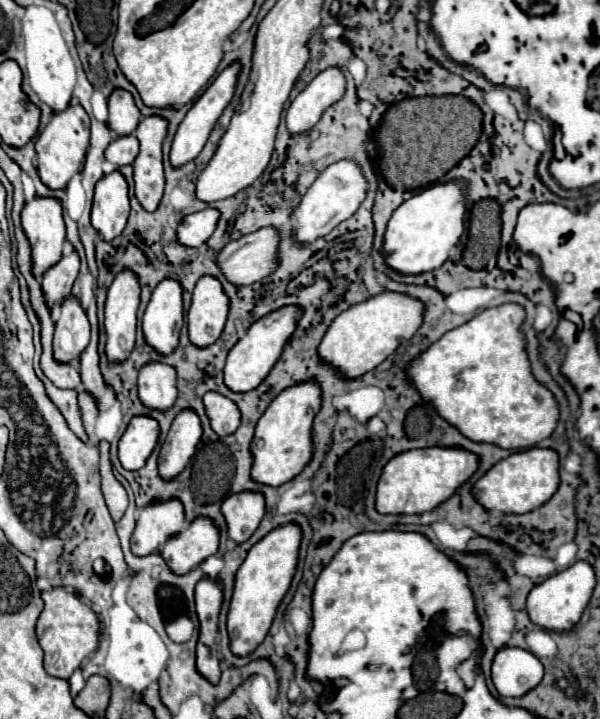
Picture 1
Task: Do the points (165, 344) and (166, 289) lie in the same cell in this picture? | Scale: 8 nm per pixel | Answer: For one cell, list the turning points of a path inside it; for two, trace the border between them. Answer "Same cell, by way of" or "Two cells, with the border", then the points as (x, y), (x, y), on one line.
Same cell, by way of (161, 317)

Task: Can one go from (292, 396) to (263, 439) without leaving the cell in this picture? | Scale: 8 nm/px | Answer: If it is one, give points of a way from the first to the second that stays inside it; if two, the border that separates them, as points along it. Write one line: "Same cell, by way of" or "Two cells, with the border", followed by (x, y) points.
Same cell, by way of (282, 419)

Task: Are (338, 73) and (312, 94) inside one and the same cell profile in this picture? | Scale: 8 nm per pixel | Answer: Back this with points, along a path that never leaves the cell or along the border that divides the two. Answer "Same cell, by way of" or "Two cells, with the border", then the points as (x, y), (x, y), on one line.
Same cell, by way of (327, 88)

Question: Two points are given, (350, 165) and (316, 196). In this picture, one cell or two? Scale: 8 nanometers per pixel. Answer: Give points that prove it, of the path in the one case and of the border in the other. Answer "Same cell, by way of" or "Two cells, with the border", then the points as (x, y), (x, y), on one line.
Same cell, by way of (325, 180)

